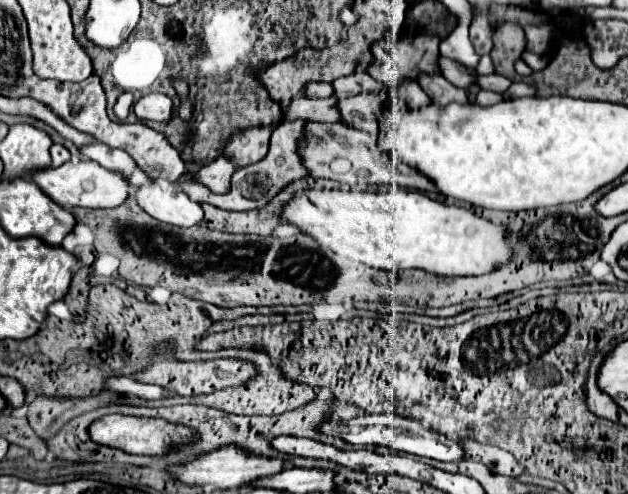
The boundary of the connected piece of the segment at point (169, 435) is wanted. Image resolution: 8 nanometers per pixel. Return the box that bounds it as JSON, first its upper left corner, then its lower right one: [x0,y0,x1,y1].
[90,414,194,454]

